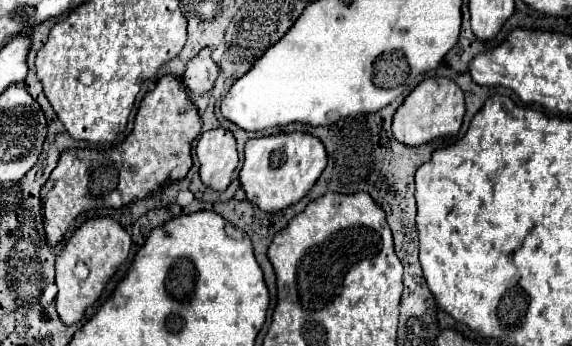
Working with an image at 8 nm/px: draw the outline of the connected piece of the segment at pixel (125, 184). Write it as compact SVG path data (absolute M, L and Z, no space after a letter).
M164 75L152 91L148 91L138 107L132 133L116 147L110 149L68 149L62 151L58 165L42 187L42 203L44 203L44 231L48 243L54 247L62 241L70 223L88 209L104 209L104 207L124 207L134 199L142 199L150 193L158 193L166 181L184 179L192 167L192 141L200 135L202 119L198 115L198 107L188 97L188 91L182 89L176 75Z

